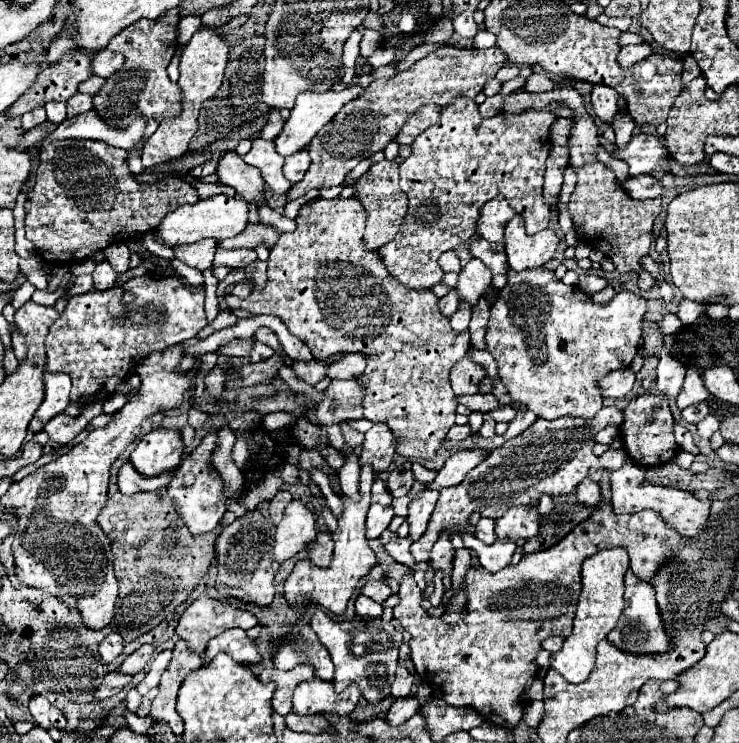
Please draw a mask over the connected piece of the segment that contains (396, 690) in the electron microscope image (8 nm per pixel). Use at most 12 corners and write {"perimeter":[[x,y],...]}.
{"perimeter":[[399,666],[391,684],[391,696],[409,696],[413,676]]}

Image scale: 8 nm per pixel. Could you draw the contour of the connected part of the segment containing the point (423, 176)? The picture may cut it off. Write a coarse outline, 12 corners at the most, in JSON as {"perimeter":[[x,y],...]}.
{"perimeter":[[457,98],[399,166],[409,210],[377,250],[407,288],[497,194],[547,228],[555,112]]}

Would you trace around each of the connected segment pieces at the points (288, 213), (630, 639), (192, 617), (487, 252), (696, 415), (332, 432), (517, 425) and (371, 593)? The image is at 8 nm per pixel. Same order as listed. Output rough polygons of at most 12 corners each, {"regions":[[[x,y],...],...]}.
{"regions":[[[319,190],[307,194],[288,202],[284,215],[295,219],[303,204],[317,198]],[[625,574],[625,610],[607,636],[633,654],[669,650],[655,592]],[[207,596],[193,600],[177,624],[189,650],[257,618]],[[483,238],[469,242],[473,258],[493,272],[491,284],[503,288],[509,270],[503,244]],[[707,402],[681,410],[683,420],[699,424],[707,414]],[[331,380],[317,426],[343,448],[341,422],[363,416],[363,380]],[[519,412],[503,434],[511,440],[525,432],[537,416],[533,412]],[[383,580],[367,582],[361,594],[381,602],[391,594]]]}

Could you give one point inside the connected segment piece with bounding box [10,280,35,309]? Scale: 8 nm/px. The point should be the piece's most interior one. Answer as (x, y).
(24, 293)

